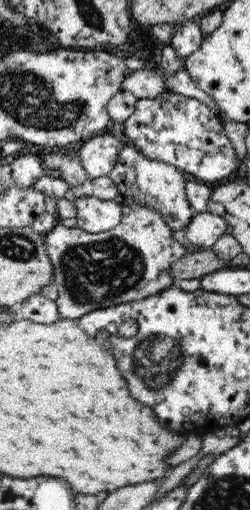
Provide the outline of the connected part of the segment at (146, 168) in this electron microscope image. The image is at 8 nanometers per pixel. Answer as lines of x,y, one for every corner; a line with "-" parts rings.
122,145
114,168
106,175
115,184
120,205
138,203
159,213
172,230
184,230
193,212
185,191
186,175
160,160
148,159
136,147

